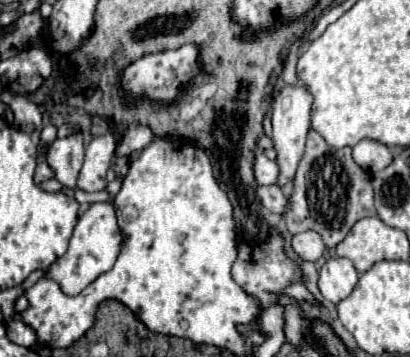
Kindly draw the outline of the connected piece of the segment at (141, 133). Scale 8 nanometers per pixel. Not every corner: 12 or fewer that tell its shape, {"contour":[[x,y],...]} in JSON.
{"contour":[[129,125],[115,155],[129,157],[155,135],[143,125]]}

